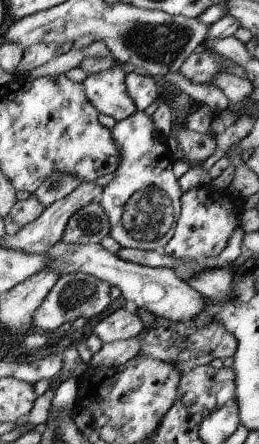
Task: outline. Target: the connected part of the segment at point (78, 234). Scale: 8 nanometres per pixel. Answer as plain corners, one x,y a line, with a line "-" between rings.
89,202
68,219
60,241
70,246
87,245
100,243
105,236
109,236
109,220
99,203

